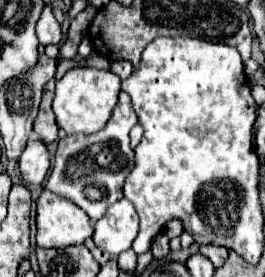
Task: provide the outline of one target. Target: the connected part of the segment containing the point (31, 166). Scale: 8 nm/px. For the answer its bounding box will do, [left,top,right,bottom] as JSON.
[18,139,50,185]

